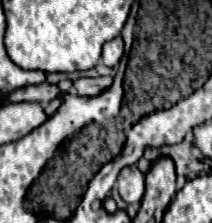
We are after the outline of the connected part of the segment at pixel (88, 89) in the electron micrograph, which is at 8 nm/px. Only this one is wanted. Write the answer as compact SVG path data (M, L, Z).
M95 77L95 79L77 79L75 89L79 95L83 97L97 97L99 93L103 93L105 89L109 89L113 85L113 77Z

